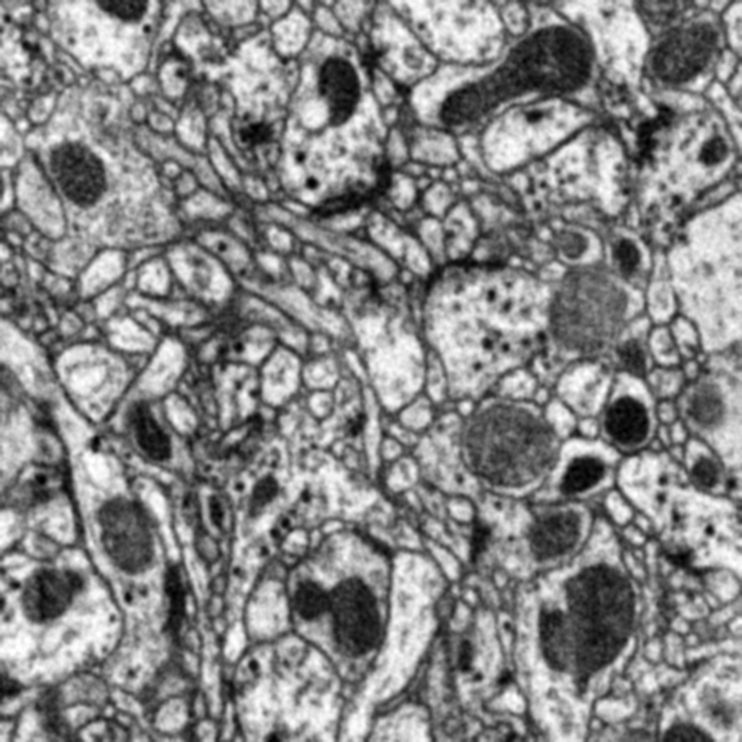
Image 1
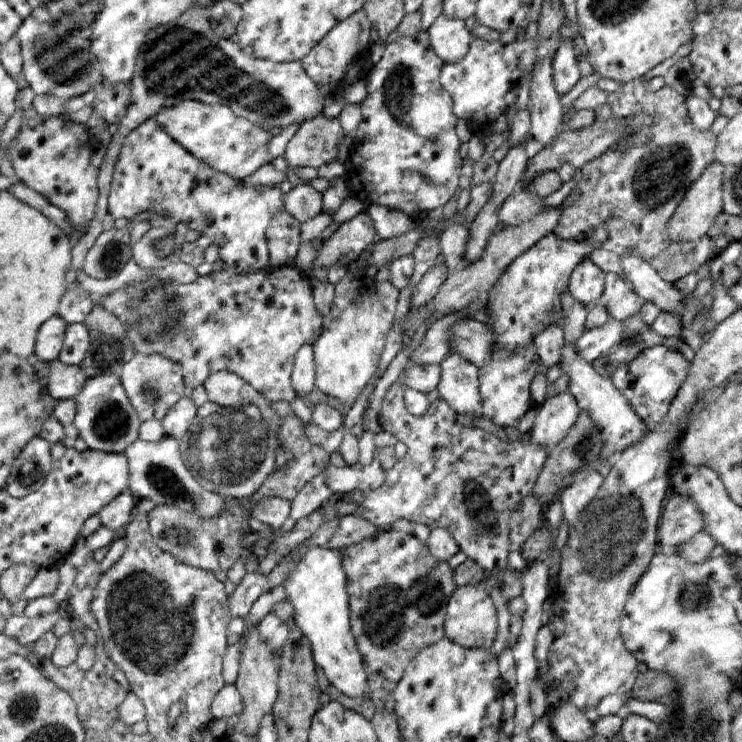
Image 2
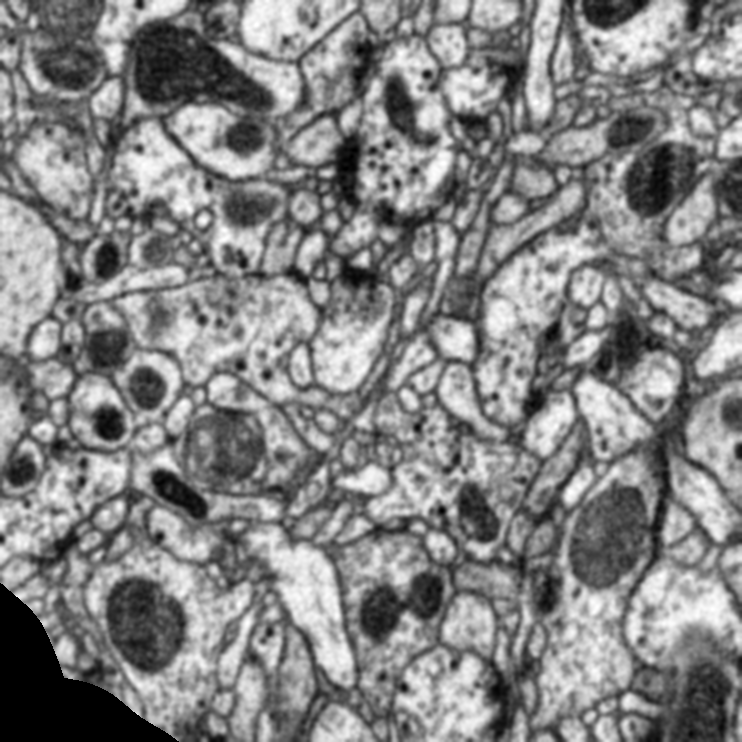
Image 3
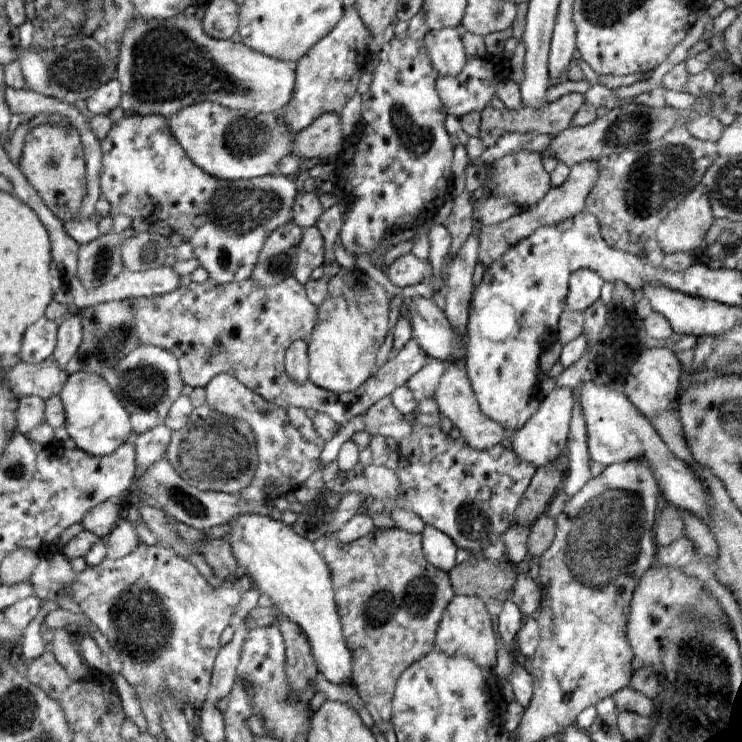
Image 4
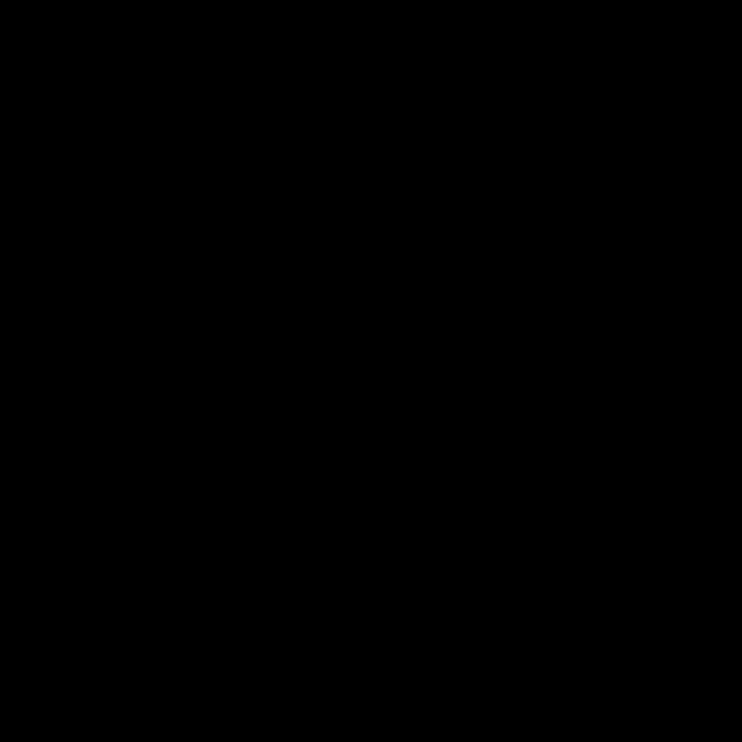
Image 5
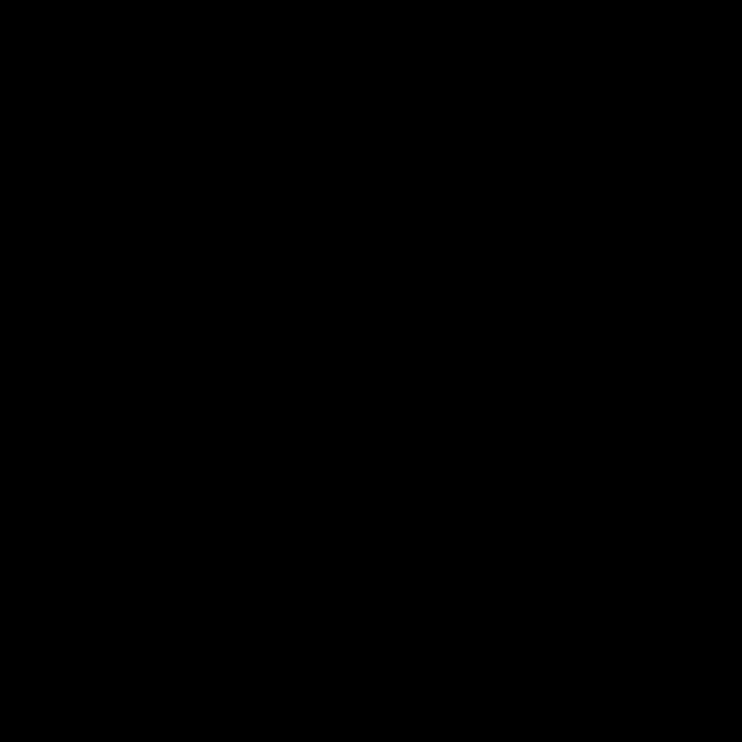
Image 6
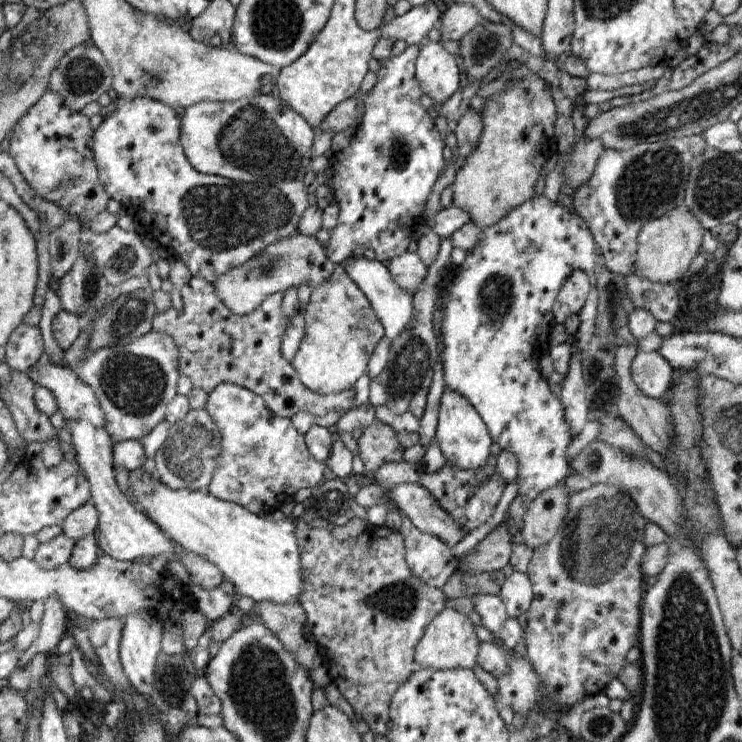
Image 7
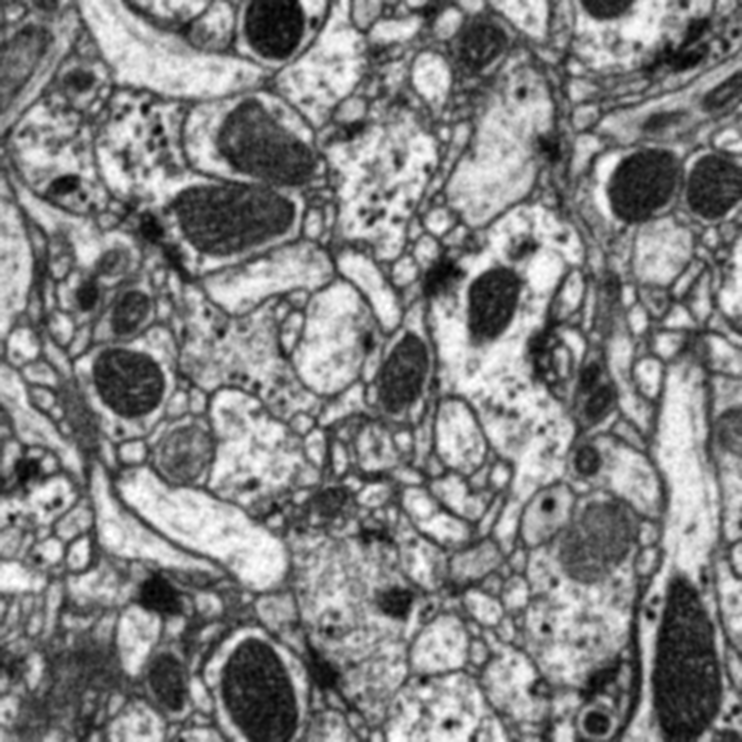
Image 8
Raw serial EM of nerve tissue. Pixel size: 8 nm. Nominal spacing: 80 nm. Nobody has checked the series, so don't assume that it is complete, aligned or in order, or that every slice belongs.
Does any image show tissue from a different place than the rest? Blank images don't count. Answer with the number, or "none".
none

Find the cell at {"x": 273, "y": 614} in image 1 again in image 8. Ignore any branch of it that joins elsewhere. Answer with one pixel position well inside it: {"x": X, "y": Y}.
{"x": 443, "y": 649}

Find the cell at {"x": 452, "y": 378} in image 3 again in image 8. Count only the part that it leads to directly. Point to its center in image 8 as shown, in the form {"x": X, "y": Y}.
{"x": 459, "y": 439}

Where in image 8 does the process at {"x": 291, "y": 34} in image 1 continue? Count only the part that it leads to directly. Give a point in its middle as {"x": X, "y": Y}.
{"x": 432, "y": 75}

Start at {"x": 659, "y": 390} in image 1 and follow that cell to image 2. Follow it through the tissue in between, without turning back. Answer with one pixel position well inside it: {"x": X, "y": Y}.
{"x": 64, "y": 382}

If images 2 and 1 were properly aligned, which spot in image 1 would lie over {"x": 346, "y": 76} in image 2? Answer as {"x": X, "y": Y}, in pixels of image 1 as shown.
{"x": 395, "y": 76}

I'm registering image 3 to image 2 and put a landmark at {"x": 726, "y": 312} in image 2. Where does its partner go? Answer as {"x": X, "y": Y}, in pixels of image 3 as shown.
{"x": 726, "y": 312}

